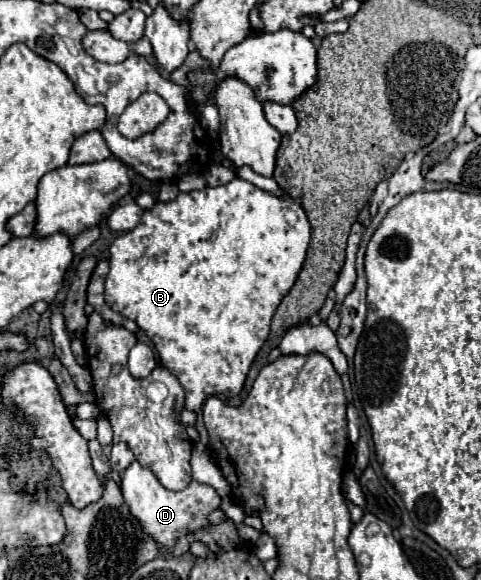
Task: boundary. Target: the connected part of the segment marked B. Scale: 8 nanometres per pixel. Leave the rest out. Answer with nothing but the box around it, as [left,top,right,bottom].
[106,178,310,412]

